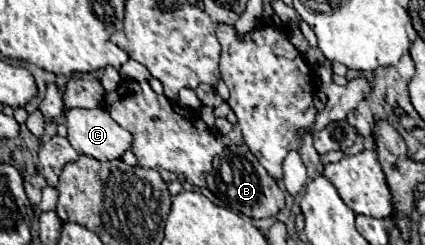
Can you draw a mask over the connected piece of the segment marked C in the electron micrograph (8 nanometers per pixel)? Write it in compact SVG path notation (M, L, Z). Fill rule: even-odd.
M104 108L68 110L64 124L74 150L100 162L122 158L132 148L132 134L116 124Z

